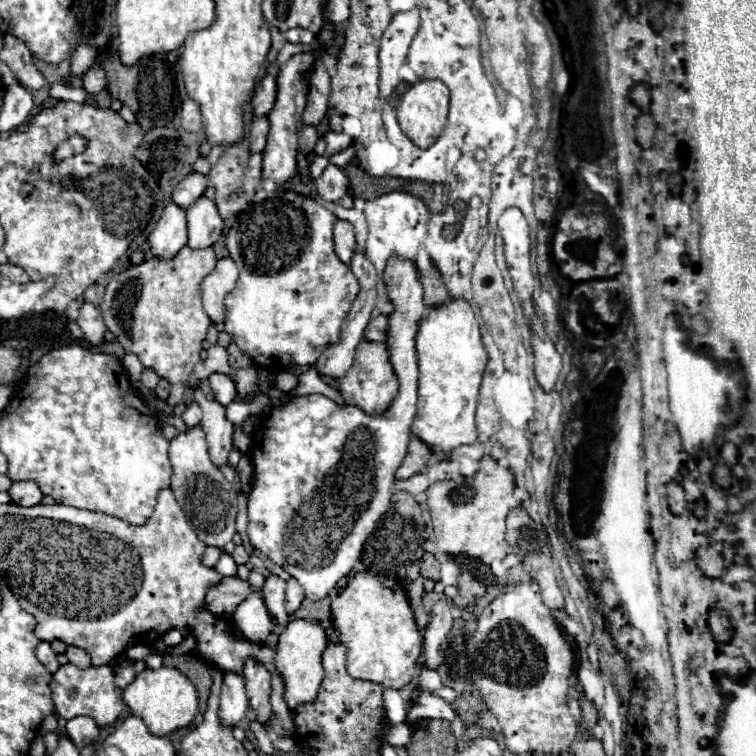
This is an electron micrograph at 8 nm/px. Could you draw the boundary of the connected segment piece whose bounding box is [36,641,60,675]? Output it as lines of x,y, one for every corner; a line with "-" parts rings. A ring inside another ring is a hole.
42,641
42,643
36,647
36,657
40,659
40,663
42,663
52,675
58,671
60,663
56,661
56,653
52,651
52,647
50,647
48,641

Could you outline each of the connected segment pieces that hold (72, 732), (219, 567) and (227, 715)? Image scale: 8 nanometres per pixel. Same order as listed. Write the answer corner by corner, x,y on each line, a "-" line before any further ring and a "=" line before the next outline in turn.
74,717
66,723
66,735
72,739
72,743
82,749
84,745
96,743
100,729
90,717
=
224,553
218,563
214,565
214,569
220,573
220,575
234,575
236,573
236,563
232,561
232,557
228,553
=
224,671
222,693
220,693
220,721
224,725
236,725
248,713
248,697
244,689
244,679
240,673

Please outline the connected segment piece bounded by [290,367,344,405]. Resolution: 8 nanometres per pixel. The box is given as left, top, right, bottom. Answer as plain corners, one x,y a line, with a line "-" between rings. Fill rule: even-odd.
310,367
306,373
298,375
298,387
294,387
294,389
290,391
290,395
294,395
294,397
296,397
296,395
310,395
310,393
322,393
322,395
334,399
338,405
344,403
342,397
340,397
340,393
338,393
336,389
328,387
326,383
322,383
322,379
320,379
320,375
316,373
314,367

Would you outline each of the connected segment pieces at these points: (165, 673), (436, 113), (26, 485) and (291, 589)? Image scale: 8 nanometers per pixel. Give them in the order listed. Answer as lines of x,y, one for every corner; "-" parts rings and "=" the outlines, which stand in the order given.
174,667
144,669
136,679
124,689
124,703
138,715
152,735
170,735
172,731
192,723
198,711
198,695
192,681
=
422,79
414,83
400,99
398,113
400,113
400,129
404,135
416,143
418,147
426,149
436,143
436,139
442,135
446,119
448,119
448,105
450,105
450,91
448,87
438,79
=
20,481
20,483
14,483
12,489
8,491
12,501
16,505
24,505
24,507
32,507
32,505
38,505
44,497
44,493
40,491
40,487
34,483
34,481
=
290,577
286,583
286,611
288,611
288,615
292,615
300,607
302,599
304,599
302,585
294,577

